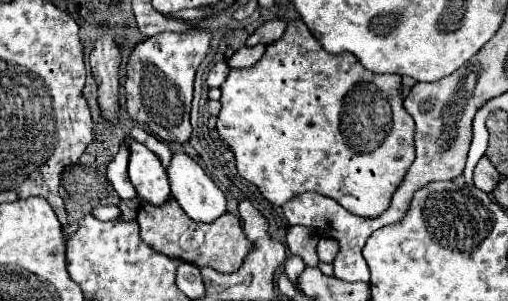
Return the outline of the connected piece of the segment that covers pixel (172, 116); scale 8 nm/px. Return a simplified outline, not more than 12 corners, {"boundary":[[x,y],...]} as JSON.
{"boundary":[[158,33],[130,55],[126,107],[166,143],[190,139],[210,33]]}

